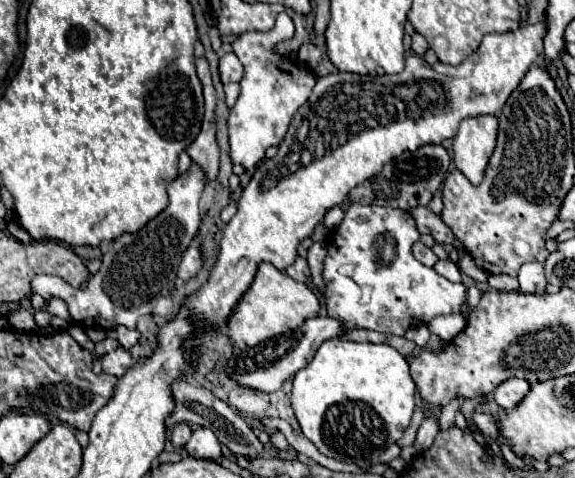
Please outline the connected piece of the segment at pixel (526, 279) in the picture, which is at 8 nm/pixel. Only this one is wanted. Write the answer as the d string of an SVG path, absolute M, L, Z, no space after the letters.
M528 262L520 268L518 272L518 282L520 282L520 292L530 292L530 294L542 294L546 288L546 274L544 266L540 262Z

